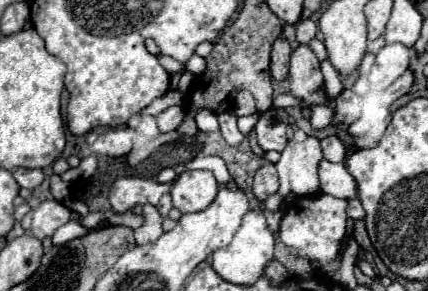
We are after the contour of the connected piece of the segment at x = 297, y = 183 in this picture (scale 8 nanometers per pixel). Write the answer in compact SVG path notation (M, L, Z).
M309 135L303 143L295 143L289 165L291 193L303 197L319 191L319 161L323 161L323 151L317 137Z

